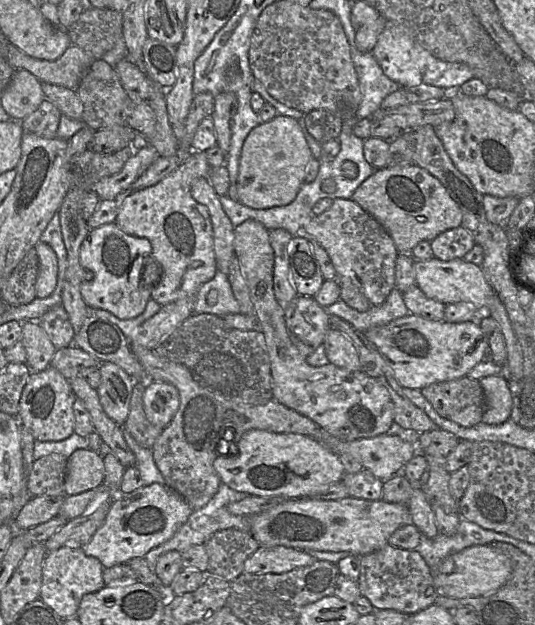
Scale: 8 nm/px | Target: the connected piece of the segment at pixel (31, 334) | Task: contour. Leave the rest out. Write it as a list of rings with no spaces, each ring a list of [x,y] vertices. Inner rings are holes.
[[[38,321],[22,323],[21,340],[27,353],[27,365],[32,372],[44,371],[57,351]]]

